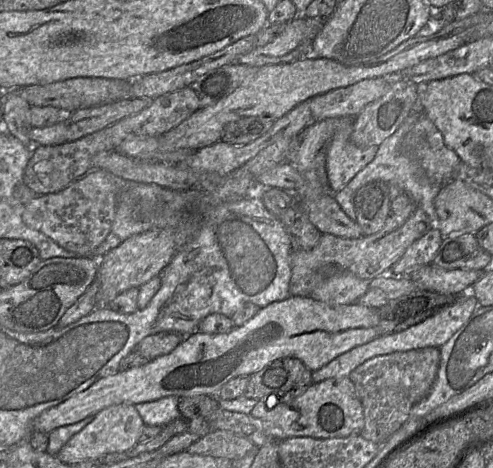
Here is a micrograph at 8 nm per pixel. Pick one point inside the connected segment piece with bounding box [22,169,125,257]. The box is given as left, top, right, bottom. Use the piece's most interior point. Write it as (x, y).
(78, 218)

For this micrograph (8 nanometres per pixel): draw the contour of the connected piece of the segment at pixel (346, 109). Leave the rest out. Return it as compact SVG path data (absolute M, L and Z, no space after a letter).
M386 77L364 79L353 85L328 91L309 99L314 121L329 118L355 118L390 88Z

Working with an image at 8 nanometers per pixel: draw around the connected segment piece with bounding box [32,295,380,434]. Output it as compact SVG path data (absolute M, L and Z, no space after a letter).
M292 296L272 302L241 326L234 326L229 332L207 334L195 331L184 337L183 341L170 353L148 361L146 364L128 370L119 370L116 374L94 382L83 392L66 401L43 411L32 424L32 432L49 434L52 430L76 423L88 416L94 416L101 410L118 404L136 405L154 401L167 396L206 395L218 397L222 386L238 376L250 376L276 359L295 357L301 360L311 371L320 369L337 356L352 348L368 343L379 336L380 317L378 308L367 307L360 303L333 305L317 301L311 297Z

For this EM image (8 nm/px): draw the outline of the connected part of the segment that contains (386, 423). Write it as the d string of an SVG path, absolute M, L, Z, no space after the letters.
M426 347L373 357L349 375L364 410L365 425L360 435L384 444L409 418L414 404L427 396L436 379L440 349Z

